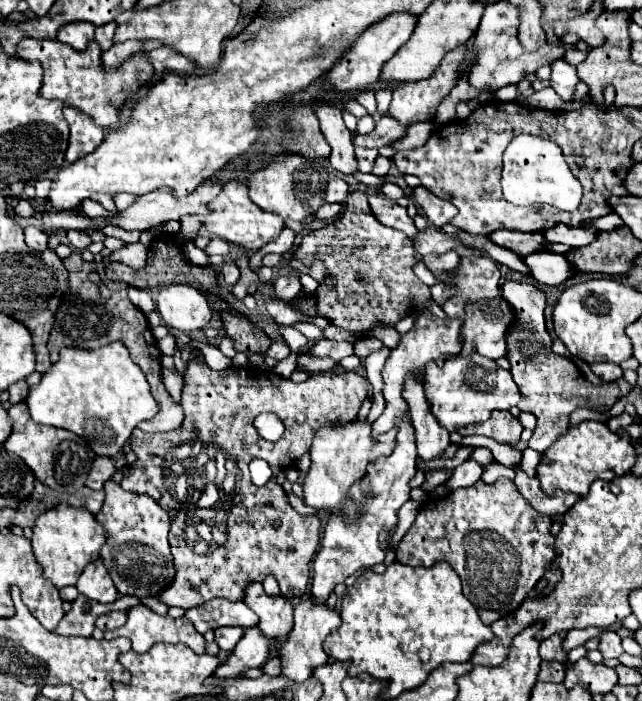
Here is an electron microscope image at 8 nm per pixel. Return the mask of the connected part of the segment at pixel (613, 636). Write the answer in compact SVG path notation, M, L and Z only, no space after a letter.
M604 630L600 634L600 646L598 646L598 650L602 652L604 660L618 658L624 652L622 650L622 644L620 644L620 636L614 630Z

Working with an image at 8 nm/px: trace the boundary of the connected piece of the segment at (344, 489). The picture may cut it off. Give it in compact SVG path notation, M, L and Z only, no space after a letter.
M366 420L362 422L350 422L350 424L336 424L336 426L324 426L320 428L320 434L316 434L312 450L310 450L310 472L304 480L304 502L306 506L312 506L316 510L326 510L328 514L340 514L346 522L346 526L356 524L362 518L362 504L356 500L350 500L350 488L352 484L360 482L368 474L368 464L372 464L378 456L390 454L396 438L396 430L390 430L380 436L380 444L374 446L370 440L370 424Z

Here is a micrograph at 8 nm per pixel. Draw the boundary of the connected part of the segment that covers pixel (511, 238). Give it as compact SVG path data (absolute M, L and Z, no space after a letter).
M496 230L496 232L488 234L488 240L496 246L502 246L502 248L514 252L516 256L522 256L522 258L536 250L542 250L546 244L546 238L542 238L542 234L512 232L512 230Z

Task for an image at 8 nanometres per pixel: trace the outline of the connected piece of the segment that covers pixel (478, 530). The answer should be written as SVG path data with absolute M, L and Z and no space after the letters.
M498 478L494 484L486 484L480 480L476 482L476 486L460 488L452 494L446 494L444 498L426 502L420 508L410 530L400 540L396 558L402 564L418 566L418 544L434 544L436 552L432 554L432 558L444 560L456 570L462 580L464 596L472 604L476 604L480 620L488 620L488 624L492 624L492 620L514 612L532 592L538 580L548 574L546 568L554 558L554 536L550 534L550 526L552 520L532 508L532 504L518 492L514 480Z

